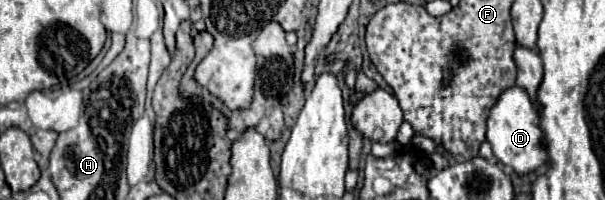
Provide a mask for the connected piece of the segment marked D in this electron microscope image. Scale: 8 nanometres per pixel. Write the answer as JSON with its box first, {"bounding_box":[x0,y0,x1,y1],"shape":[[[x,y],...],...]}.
{"bounding_box":[487,87,549,177],"shape":[[[521,87],[505,89],[497,99],[487,121],[487,141],[491,143],[495,157],[503,165],[511,167],[519,177],[529,175],[541,165],[549,163],[547,149],[543,145],[543,131],[539,127],[539,113],[537,109],[533,109],[527,91],[523,91]]]}

